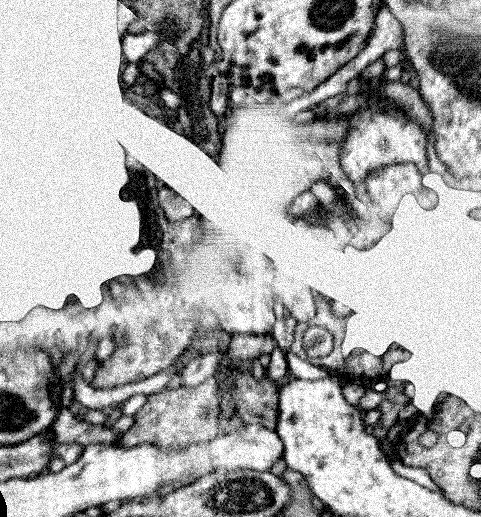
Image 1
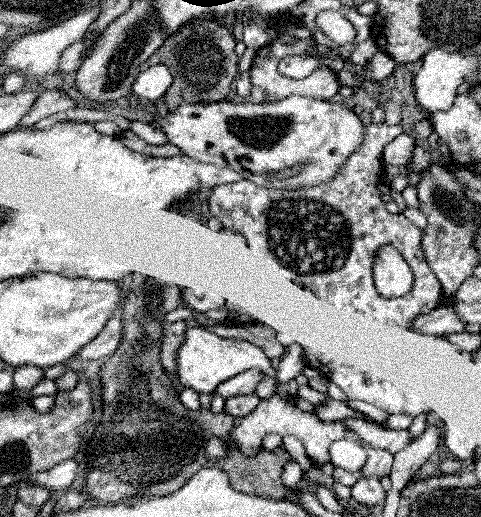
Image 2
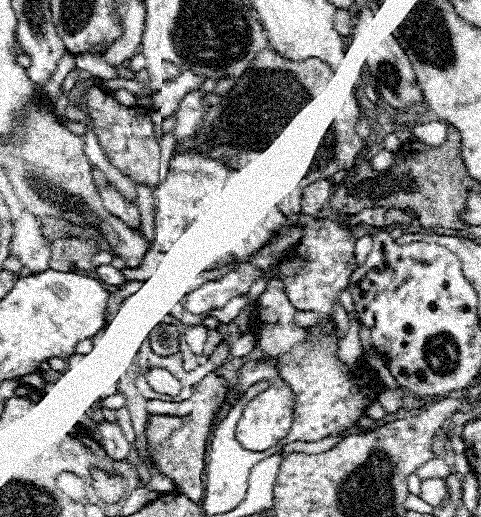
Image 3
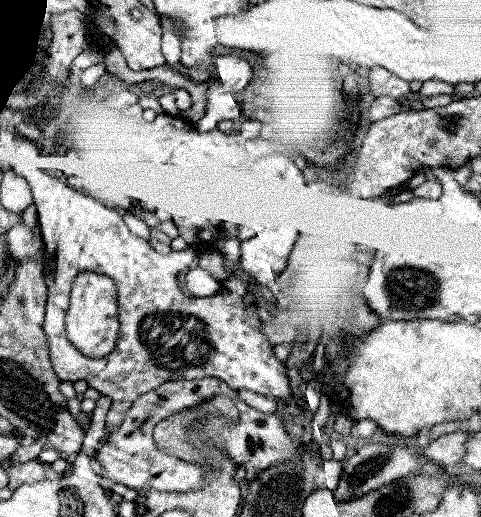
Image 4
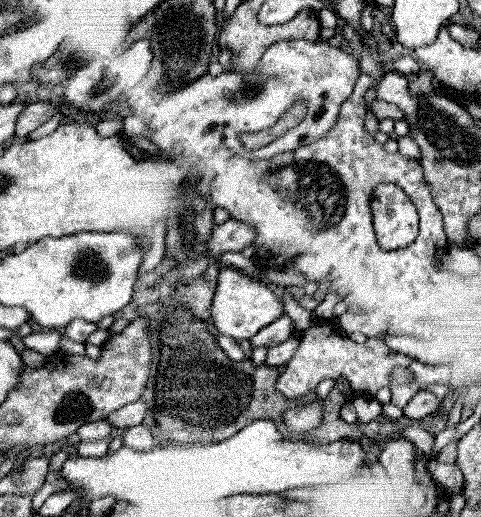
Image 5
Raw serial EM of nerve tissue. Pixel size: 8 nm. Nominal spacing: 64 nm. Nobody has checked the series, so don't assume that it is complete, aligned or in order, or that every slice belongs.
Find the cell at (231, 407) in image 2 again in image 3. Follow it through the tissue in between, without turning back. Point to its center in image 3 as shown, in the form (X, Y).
(107, 275)

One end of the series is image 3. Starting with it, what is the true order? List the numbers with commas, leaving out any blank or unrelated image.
3, 1, 4, 5, 2

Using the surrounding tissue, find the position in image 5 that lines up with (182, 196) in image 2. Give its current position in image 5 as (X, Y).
(187, 194)

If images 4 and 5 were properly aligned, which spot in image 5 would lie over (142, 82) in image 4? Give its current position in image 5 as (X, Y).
(397, 430)

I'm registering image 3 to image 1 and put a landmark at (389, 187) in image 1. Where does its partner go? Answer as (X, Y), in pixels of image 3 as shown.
(273, 411)

